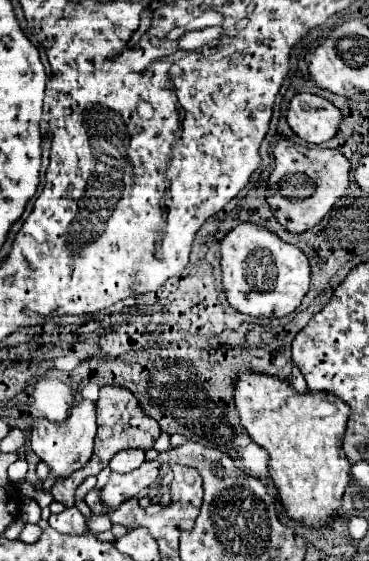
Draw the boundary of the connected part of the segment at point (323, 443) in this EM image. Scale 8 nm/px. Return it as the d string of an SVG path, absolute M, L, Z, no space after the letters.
M244 372L234 378L234 406L238 410L240 422L248 436L268 450L268 472L278 488L280 500L286 512L304 522L306 526L328 526L334 516L344 516L340 500L350 482L350 462L342 452L342 436L346 430L346 422L350 416L350 408L344 400L330 392L296 392L288 380L280 380L270 374L260 372Z

